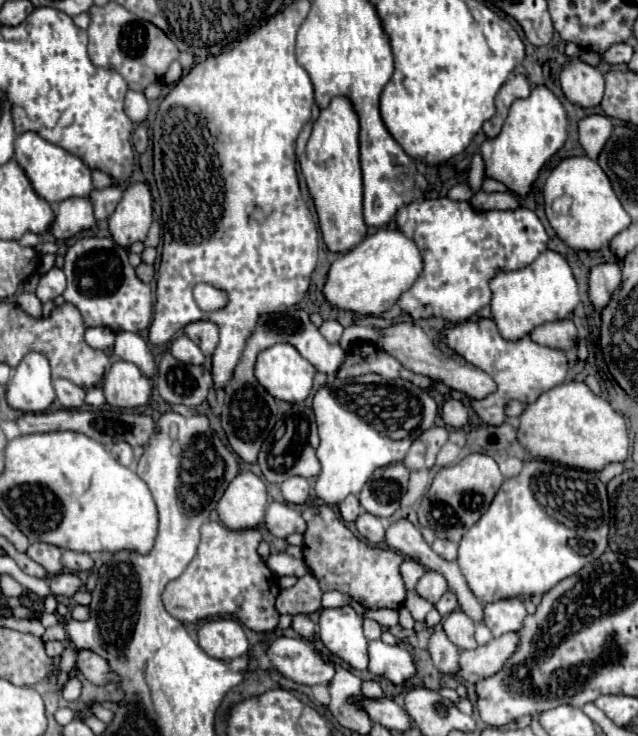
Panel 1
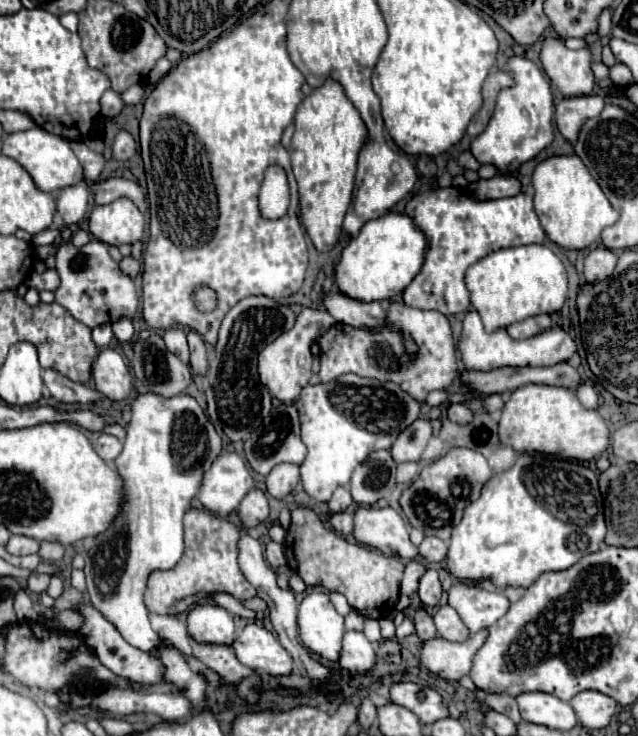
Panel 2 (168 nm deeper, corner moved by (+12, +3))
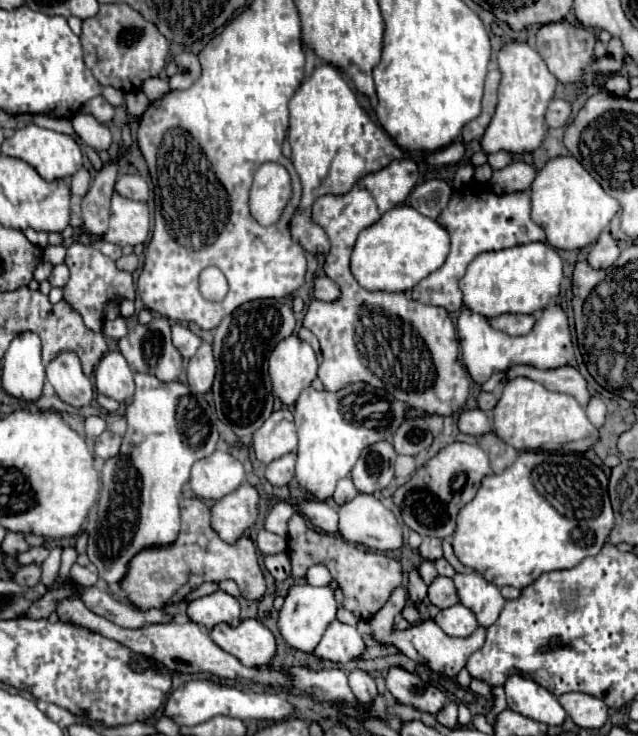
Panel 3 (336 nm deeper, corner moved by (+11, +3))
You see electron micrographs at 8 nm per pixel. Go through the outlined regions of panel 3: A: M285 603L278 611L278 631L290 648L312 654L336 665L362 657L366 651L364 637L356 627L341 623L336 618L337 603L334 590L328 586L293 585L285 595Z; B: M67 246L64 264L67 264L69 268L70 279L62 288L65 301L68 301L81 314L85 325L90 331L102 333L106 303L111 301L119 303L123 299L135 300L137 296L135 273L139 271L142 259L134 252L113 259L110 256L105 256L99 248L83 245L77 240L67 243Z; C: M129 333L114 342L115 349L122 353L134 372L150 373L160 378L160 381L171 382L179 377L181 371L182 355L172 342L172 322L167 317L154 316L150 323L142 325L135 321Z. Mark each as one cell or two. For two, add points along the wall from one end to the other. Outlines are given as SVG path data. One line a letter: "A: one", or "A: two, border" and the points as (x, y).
A: two, border (336, 618), (328, 623), (312, 649), (312, 654)
B: two, border (115, 259), (115, 265), (118, 268), (134, 275)
C: one

